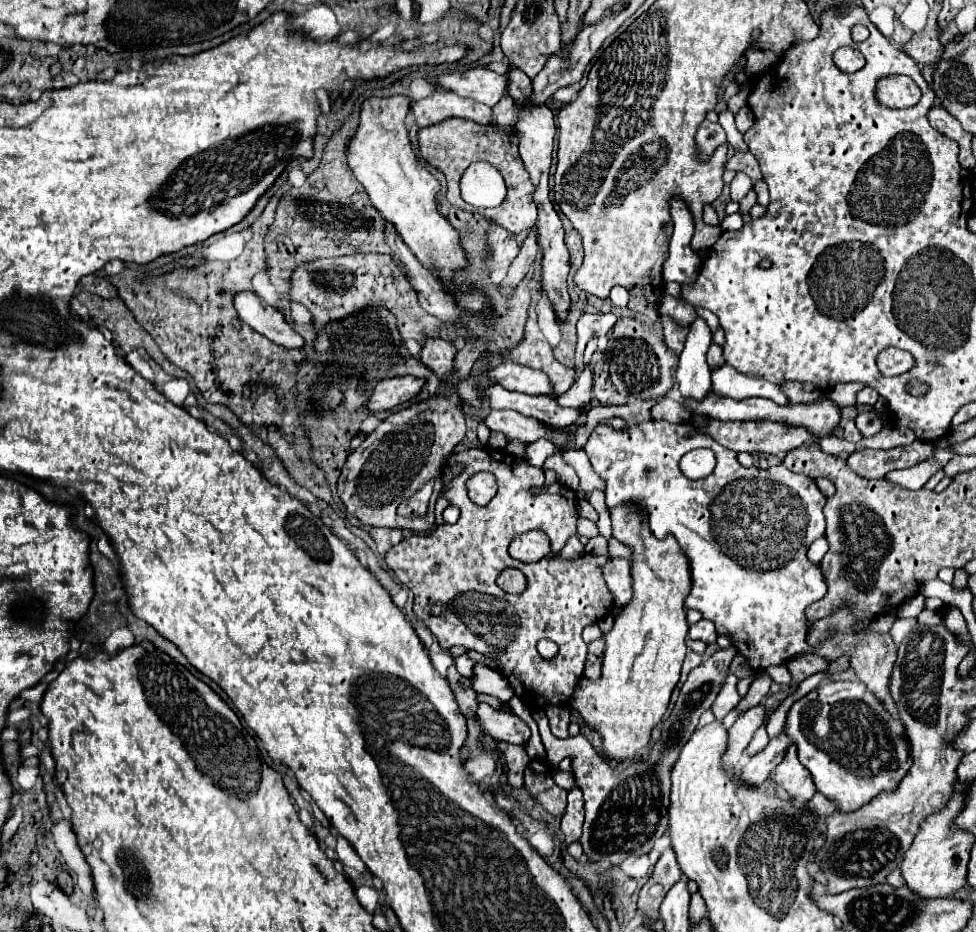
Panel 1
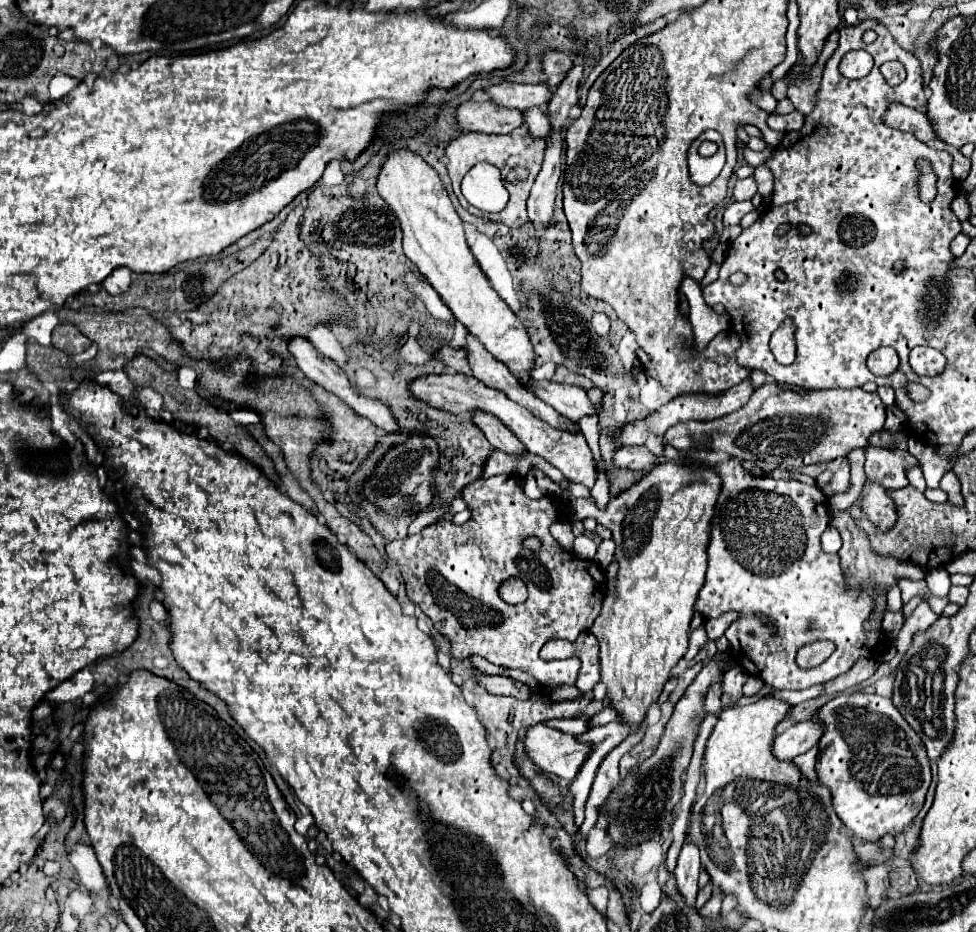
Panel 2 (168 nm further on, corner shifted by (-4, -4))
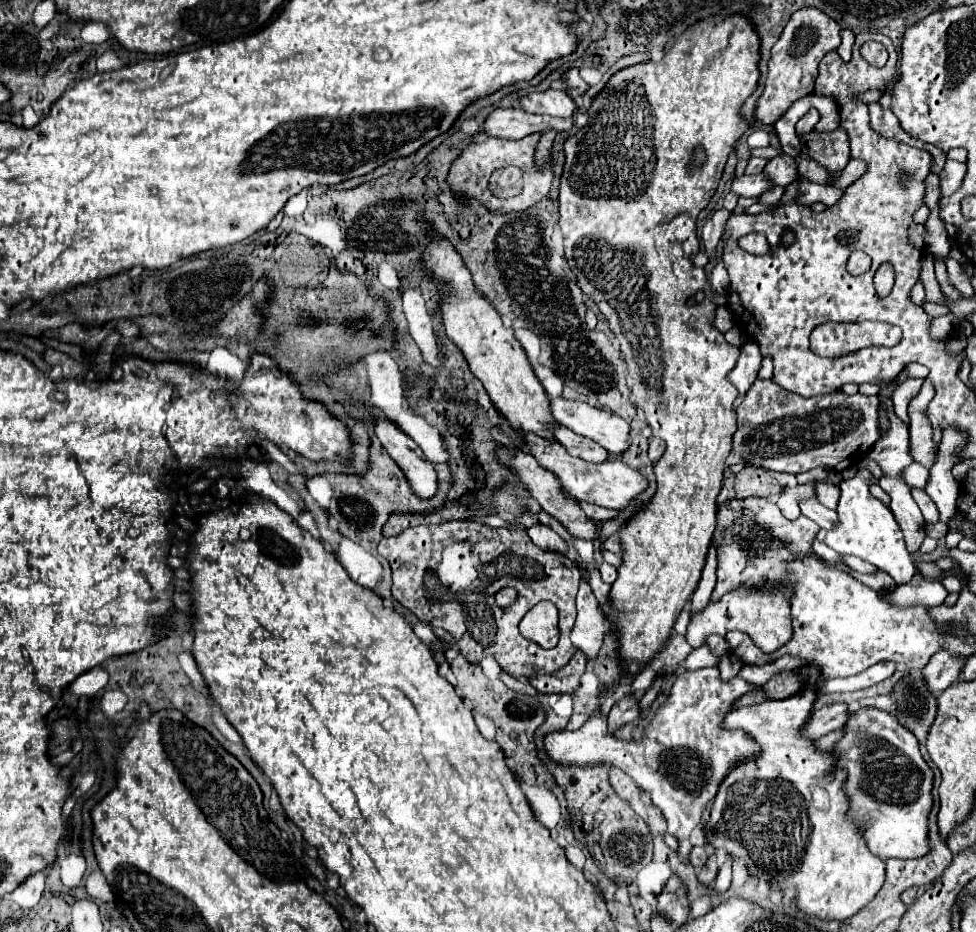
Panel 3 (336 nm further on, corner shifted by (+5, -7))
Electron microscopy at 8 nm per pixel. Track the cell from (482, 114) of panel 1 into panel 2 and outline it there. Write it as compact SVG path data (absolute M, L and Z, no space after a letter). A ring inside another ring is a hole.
M466 102L458 108L458 124L464 132L508 134L524 124L524 114L516 108L504 108L494 102Z

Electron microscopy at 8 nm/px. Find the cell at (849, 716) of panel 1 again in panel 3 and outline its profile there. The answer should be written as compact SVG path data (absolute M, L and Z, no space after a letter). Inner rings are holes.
M859 707L849 713L847 723L843 725L843 737L835 743L837 753L845 759L845 793L849 799L847 817L857 821L861 837L867 849L885 859L901 857L901 859L915 859L929 851L927 845L927 815L933 805L931 787L933 787L933 771L921 759L919 743L911 731L907 731L895 715L881 711L877 707Z

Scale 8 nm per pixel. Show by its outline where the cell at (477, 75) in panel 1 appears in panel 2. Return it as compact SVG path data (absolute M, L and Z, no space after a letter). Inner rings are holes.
M502 82L498 86L490 86L488 94L492 102L498 102L500 106L506 108L518 108L518 110L528 110L532 106L542 106L548 104L552 98L552 92L546 84L510 84Z

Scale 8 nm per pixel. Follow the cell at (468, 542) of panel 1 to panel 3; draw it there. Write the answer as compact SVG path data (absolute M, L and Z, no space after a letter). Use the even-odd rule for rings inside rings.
M449 521L441 525L423 525L423 527L409 527L397 537L381 539L377 547L379 555L383 555L393 569L393 597L407 607L411 613L415 613L423 623L431 627L441 627L447 633L453 635L455 643L459 645L461 655L467 659L467 663L481 663L485 657L493 657L499 667L509 673L511 677L533 677L539 673L555 673L561 667L567 665L571 655L575 653L575 647L569 641L569 631L575 623L577 607L577 587L581 581L581 573L575 561L569 561L561 553L551 553L539 549L527 535L527 527L519 521L509 521L507 527L487 527L477 525L473 521ZM503 587L515 587L517 589L517 601L509 609L501 609L495 603L495 593ZM539 601L551 601L559 609L559 643L553 649L543 649L541 645L525 639L519 633L519 621L523 615L537 605Z

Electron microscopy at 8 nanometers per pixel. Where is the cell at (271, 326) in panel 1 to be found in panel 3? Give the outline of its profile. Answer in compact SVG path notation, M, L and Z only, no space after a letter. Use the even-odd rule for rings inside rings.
M383 417L375 419L375 435L381 441L381 445L389 451L389 455L405 471L413 491L421 497L435 495L437 473L433 465L425 459L421 447L407 433L403 433L395 423Z

